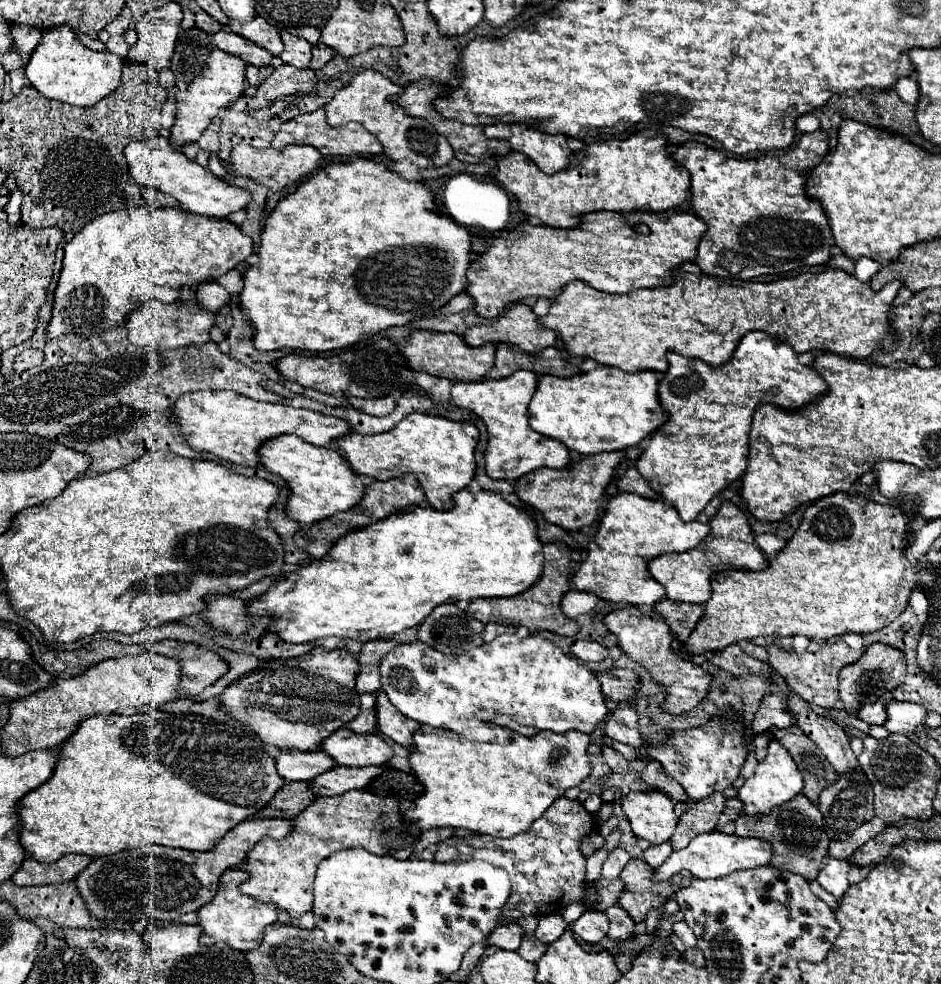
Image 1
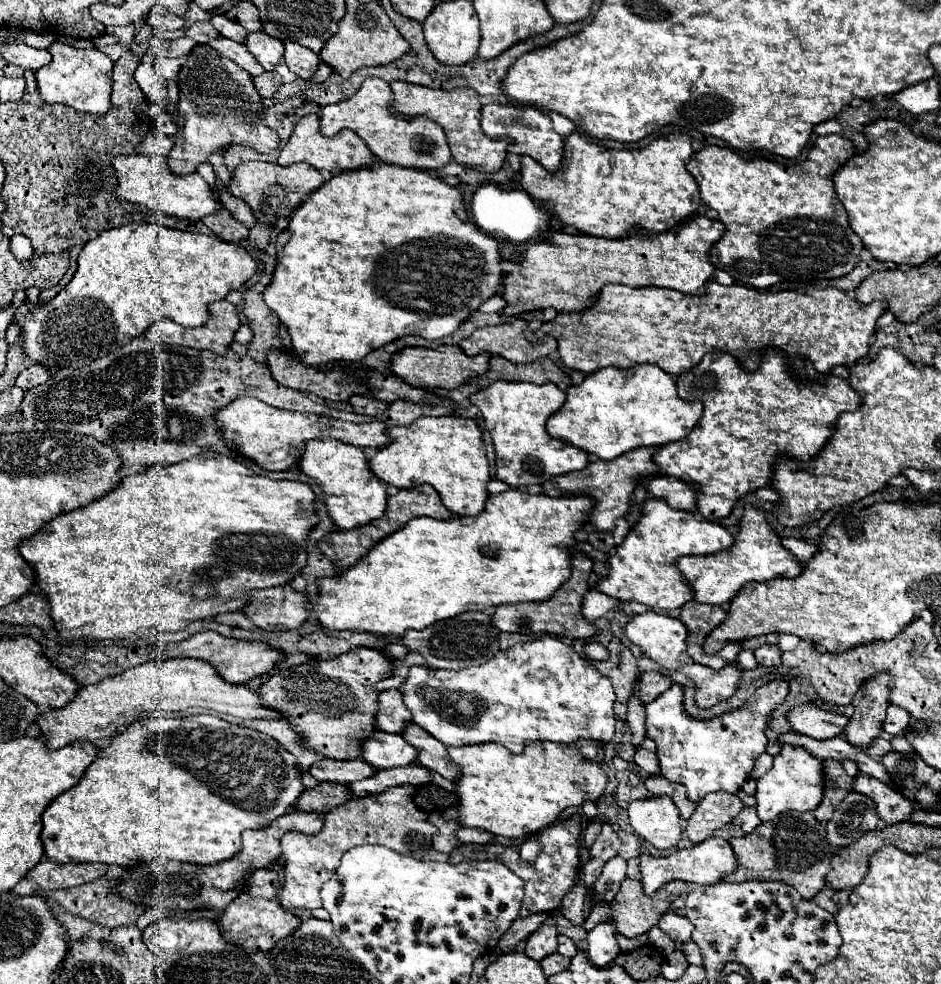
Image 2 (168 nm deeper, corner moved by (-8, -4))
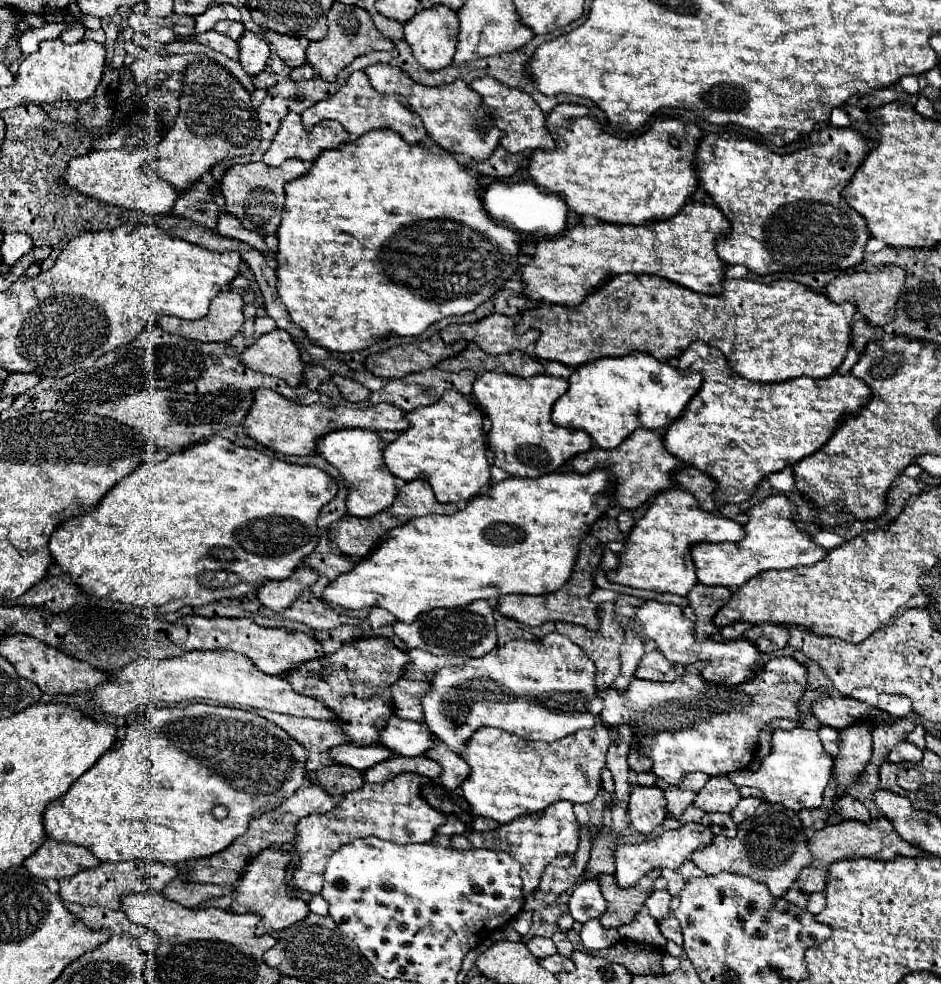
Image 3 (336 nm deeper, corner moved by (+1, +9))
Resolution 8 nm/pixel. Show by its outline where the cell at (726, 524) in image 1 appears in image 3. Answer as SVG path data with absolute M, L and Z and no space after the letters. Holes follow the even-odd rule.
M768 495L758 505L746 511L748 523L742 525L744 539L736 543L698 543L692 545L690 555L702 585L722 585L738 589L748 579L768 569L798 569L824 559L826 551L810 541L810 537L794 525L794 505L786 495Z

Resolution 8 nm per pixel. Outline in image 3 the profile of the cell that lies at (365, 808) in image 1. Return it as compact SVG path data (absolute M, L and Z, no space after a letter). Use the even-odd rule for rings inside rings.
M402 773L394 779L382 783L382 785L364 785L358 791L352 791L342 797L338 807L332 811L332 815L308 815L298 821L296 825L296 853L298 853L298 867L294 869L294 889L304 893L318 893L322 889L322 875L328 863L330 853L342 845L350 843L358 837L380 837L384 841L392 843L426 843L434 837L434 829L446 821L446 815L430 807L422 799L422 785L428 785L430 779L424 775L414 773ZM340 811L344 817L340 817Z

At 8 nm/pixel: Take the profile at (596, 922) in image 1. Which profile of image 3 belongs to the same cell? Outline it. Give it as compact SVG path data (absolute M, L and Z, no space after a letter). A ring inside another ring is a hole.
M590 919L588 923L584 923L582 931L580 931L580 937L582 937L582 943L584 943L584 947L588 951L610 947L610 945L614 945L620 939L618 931L602 927L600 919Z

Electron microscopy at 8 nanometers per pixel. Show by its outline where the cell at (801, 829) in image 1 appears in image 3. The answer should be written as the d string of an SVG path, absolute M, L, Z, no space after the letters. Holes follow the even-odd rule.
M764 801L750 819L740 823L740 833L744 839L728 839L726 835L716 835L710 847L692 855L694 865L698 865L706 875L718 875L720 871L748 875L756 881L766 883L772 895L780 897L794 885L794 879L798 879L798 871L814 861L810 859L810 849L806 847L806 829L802 827L798 813L778 803Z

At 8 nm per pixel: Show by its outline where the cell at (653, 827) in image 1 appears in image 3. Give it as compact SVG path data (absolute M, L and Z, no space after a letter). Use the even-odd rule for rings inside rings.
M634 785L628 801L628 817L636 831L648 835L666 819L666 797L660 787Z

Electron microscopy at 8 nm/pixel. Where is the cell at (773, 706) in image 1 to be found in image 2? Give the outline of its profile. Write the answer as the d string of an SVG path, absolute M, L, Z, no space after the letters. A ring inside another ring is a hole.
M803 704L789 710L789 722L793 730L799 734L805 734L817 740L827 740L827 738L841 736L849 718L845 714L823 710L815 704Z

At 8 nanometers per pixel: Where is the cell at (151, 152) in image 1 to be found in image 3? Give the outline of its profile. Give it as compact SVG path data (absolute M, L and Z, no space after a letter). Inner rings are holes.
M134 147L90 151L86 155L74 157L66 169L66 185L76 187L80 193L88 197L96 197L100 201L106 201L118 207L142 209L146 213L170 213L180 197L180 193L174 191L170 183L142 171L140 153L136 153Z

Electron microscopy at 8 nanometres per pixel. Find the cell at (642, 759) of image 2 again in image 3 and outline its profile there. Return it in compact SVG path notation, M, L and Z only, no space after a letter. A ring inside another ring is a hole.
M636 743L630 747L628 765L630 765L630 769L634 769L636 773L640 773L640 771L650 771L650 769L652 769L652 761L650 761L646 755L640 755Z

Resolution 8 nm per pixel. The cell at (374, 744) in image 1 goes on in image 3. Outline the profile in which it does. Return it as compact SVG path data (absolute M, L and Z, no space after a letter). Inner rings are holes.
M390 717L388 725L380 731L378 743L394 751L396 755L418 757L432 747L432 733L424 723Z

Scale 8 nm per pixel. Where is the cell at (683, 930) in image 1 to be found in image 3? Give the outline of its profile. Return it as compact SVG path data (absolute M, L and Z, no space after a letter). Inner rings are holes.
M654 891L654 893L648 897L648 901L646 901L646 907L648 907L650 915L652 915L654 919L662 919L662 917L670 915L670 913L672 913L672 909L670 909L670 899L672 899L672 895L670 895L668 891Z

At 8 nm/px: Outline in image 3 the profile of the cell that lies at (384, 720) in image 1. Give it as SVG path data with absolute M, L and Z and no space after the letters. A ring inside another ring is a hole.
M434 739L434 747L428 749L424 755L434 759L438 765L442 765L440 783L446 789L456 789L462 783L462 779L466 779L466 775L470 773L468 763L458 753L450 751L440 739Z

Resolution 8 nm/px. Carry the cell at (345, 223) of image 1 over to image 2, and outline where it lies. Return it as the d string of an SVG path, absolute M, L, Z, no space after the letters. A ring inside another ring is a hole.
M373 162L369 168L359 170L347 170L339 176L333 176L329 182L325 182L321 188L317 188L307 202L303 202L285 232L279 234L277 242L277 266L273 272L273 282L265 290L263 298L265 304L281 318L281 322L287 326L295 350L295 358L301 360L307 366L319 366L327 364L331 360L347 360L357 362L365 358L369 352L395 342L403 336L421 336L425 340L437 340L443 336L451 336L469 316L475 312L485 300L497 294L497 290L503 284L505 272L501 270L501 244L493 236L487 236L477 228L477 224L471 220L467 208L463 206L463 194L449 186L445 180L431 176L427 170L415 170L415 168L403 168L387 162Z

